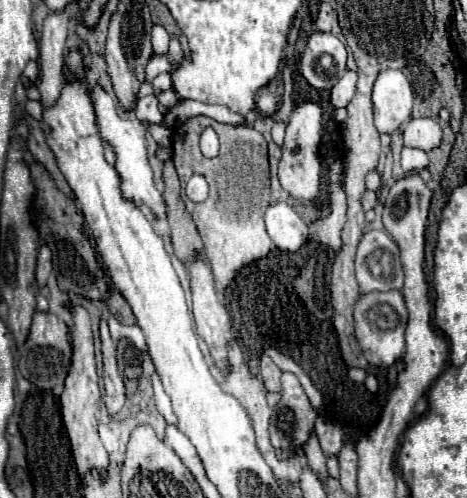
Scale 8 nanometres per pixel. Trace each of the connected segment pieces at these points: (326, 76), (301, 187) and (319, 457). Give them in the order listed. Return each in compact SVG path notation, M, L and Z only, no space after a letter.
M313 32L301 54L301 74L317 90L329 90L345 72L347 50L329 32Z
M301 102L285 132L283 142L283 158L279 162L279 182L281 186L297 200L313 200L319 194L319 182L321 182L321 160L319 160L319 142L321 142L321 108L313 102Z
M311 432L309 434L309 440L305 444L305 454L307 454L307 460L309 460L309 468L313 472L317 472L319 480L325 482L327 480L327 466L325 466L325 454L321 452L321 446L319 446L319 440L317 436Z

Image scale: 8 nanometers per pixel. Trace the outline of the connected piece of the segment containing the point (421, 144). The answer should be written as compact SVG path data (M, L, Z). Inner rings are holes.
M413 118L403 130L403 140L409 148L421 148L425 152L431 152L441 146L443 132L439 122L433 118Z

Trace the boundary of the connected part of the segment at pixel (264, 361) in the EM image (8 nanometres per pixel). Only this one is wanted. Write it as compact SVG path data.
M261 358L261 376L265 382L265 388L269 392L279 392L281 390L281 370L273 364L271 358Z

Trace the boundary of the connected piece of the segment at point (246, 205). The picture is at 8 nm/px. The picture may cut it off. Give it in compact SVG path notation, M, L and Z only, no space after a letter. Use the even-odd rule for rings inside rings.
M193 116L185 120L181 126L173 130L173 162L185 188L187 180L193 174L205 176L209 184L209 196L203 202L191 202L187 196L183 198L189 214L193 216L201 240L205 256L213 268L215 284L219 292L231 284L237 270L253 260L259 260L269 254L273 242L269 240L263 224L265 208L271 200L269 190L269 162L267 162L267 142L261 132L249 126L227 126L219 124L207 116ZM211 126L221 134L221 152L217 158L205 158L199 150L201 132Z

